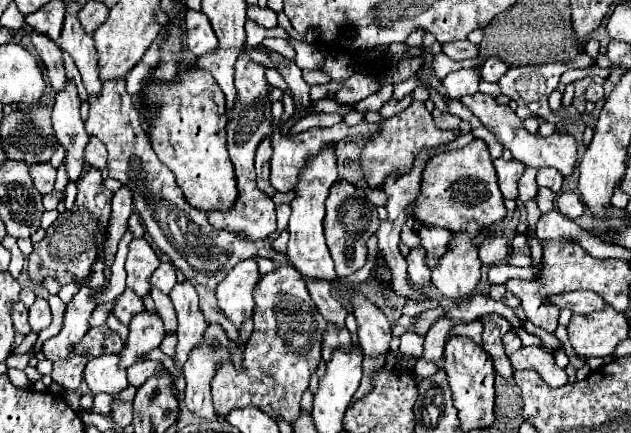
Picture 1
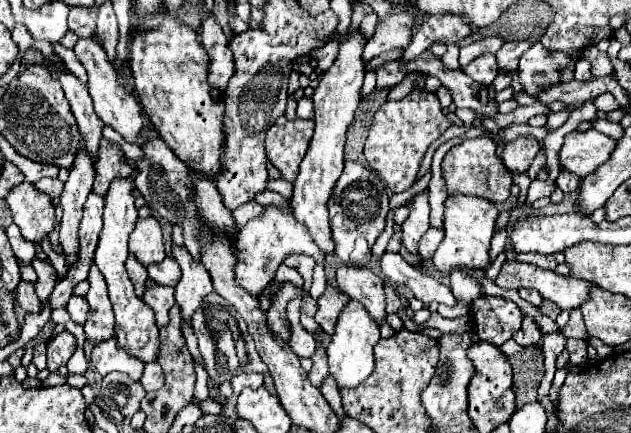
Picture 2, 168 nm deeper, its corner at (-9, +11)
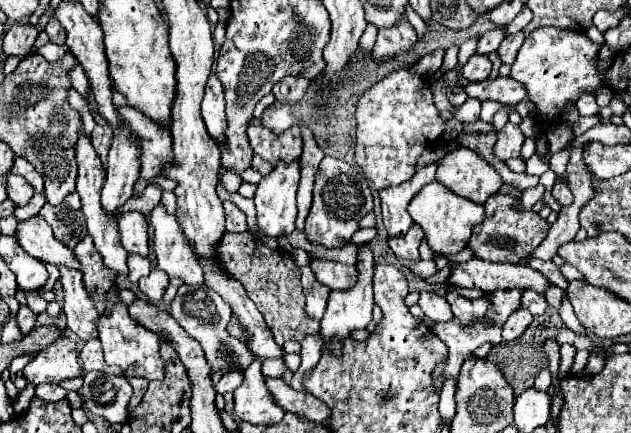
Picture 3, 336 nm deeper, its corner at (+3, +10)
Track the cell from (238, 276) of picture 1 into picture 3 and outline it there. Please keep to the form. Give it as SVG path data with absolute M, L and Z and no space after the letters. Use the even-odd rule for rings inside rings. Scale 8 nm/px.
M280 161L280 165L274 167L274 171L270 175L266 175L260 183L258 183L258 191L254 197L256 203L256 211L258 211L258 225L260 229L270 235L270 237L280 237L280 235L288 235L294 231L294 221L296 221L296 189L298 189L298 181L300 181L300 161L292 161L292 163L284 163Z

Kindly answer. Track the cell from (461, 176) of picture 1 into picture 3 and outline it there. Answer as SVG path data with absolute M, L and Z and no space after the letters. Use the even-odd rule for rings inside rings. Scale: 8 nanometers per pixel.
M458 147L450 151L436 171L436 179L460 197L482 205L502 187L502 177L474 151Z

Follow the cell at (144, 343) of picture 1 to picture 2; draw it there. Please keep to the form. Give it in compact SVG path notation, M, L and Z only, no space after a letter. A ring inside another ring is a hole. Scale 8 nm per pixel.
M154 286L148 288L148 292L142 298L156 314L156 326L162 328L164 324L168 324L168 310L174 304L174 290L172 288L164 288L164 286Z

